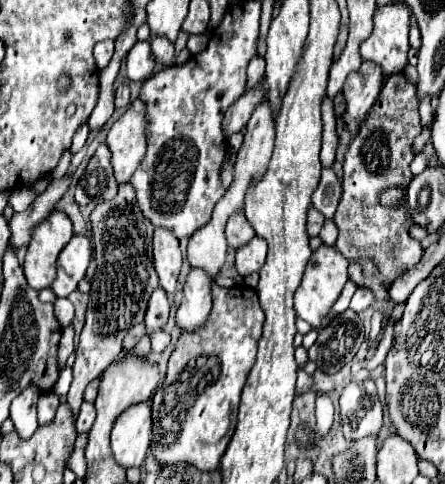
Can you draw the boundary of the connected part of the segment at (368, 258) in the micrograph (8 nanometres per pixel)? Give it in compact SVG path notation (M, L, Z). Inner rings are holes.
M395 74L395 78L385 80L377 102L345 152L343 196L333 218L339 230L337 250L349 260L357 260L365 276L381 278L385 286L391 286L395 278L413 268L423 256L419 240L407 234L409 226L413 226L407 204L401 208L385 208L379 202L383 190L411 182L411 144L419 134L419 100L415 98L415 86L403 74Z

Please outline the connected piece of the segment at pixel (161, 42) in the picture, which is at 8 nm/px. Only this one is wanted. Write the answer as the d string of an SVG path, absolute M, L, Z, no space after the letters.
M151 36L149 42L151 42L151 48L153 48L153 54L155 54L157 62L163 62L163 64L171 64L173 62L173 58L175 58L175 54L173 54L175 44L169 38L165 38L165 36Z

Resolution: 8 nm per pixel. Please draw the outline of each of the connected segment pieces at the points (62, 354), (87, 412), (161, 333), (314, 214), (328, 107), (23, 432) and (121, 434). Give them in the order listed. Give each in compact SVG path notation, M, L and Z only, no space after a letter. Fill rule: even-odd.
M73 326L69 328L63 328L63 336L61 336L61 342L59 342L59 364L61 368L65 366L69 354L75 350L75 344L73 344Z
M83 402L77 416L77 434L87 434L95 422L95 404Z
M157 330L157 332L151 334L151 348L161 352L161 350L165 350L169 346L169 340L171 338L169 338L169 334L165 330Z
M315 208L307 210L307 234L309 236L319 236L319 230L321 230L323 222L325 222L325 218L323 218L321 212L317 212Z
M325 94L325 98L323 98L323 148L321 148L321 164L323 164L323 168L333 164L335 150L337 150L337 134L335 134L333 100Z
M23 390L11 404L11 420L15 422L17 434L25 440L37 430L37 398L39 390Z
M147 402L127 408L111 430L111 450L119 466L139 468L151 444L151 406Z

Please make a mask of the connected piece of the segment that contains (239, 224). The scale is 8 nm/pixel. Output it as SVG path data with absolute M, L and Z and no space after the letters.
M239 210L237 214L233 214L225 226L225 234L227 234L227 242L231 248L239 248L241 244L247 244L253 236L255 230L249 224L249 220L245 218L243 210Z

